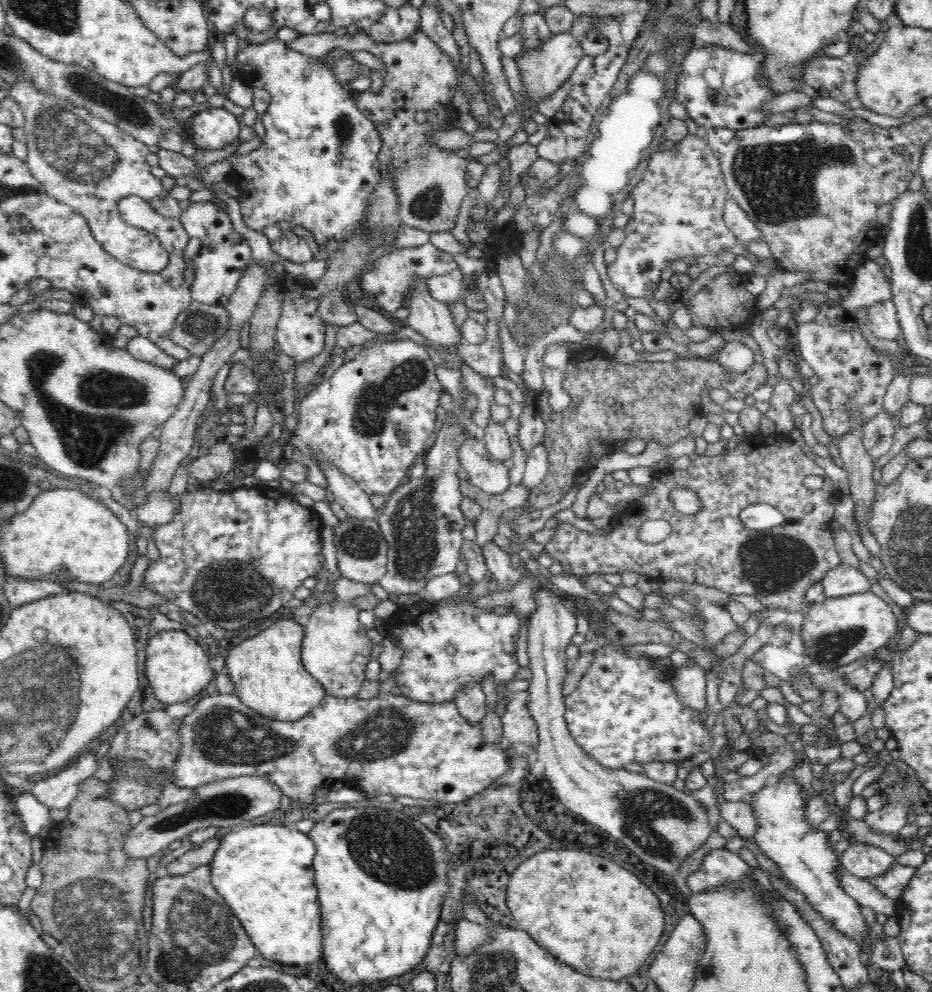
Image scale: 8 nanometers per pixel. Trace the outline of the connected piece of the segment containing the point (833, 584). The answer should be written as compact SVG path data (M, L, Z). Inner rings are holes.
M840 563L835 569L829 570L826 576L821 580L823 585L822 597L837 597L851 595L852 593L861 593L870 591L870 580L858 569L845 563Z

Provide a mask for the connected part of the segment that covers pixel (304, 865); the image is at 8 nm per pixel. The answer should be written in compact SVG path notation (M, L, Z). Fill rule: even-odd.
M263 822L259 826L253 825L239 832L230 832L220 841L209 865L212 885L246 928L245 931L263 962L312 964L322 959L322 916L318 892L314 886L314 856L314 842L306 834L288 826L265 826Z

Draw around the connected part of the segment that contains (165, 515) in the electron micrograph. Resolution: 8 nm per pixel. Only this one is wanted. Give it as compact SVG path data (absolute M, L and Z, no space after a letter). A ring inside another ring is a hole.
M166 489L152 491L147 495L145 504L139 504L135 509L130 510L134 518L155 529L162 524L172 522L180 508L180 499L170 497Z

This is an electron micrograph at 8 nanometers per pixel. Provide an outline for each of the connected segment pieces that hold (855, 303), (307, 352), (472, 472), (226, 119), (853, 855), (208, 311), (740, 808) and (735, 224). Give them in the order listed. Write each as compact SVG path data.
M869 258L858 266L851 284L851 292L842 297L838 304L851 313L860 308L870 308L875 302L893 298L890 280L884 275L882 267Z
M319 299L284 304L275 340L280 351L297 363L308 361L324 351L327 322L319 313Z
M468 435L458 448L460 467L468 473L468 481L488 494L502 494L511 485L509 470L493 458L484 440Z
M221 105L196 113L189 122L190 140L198 149L220 150L239 140L242 123Z
M851 843L841 855L842 866L854 876L872 879L897 864L896 857L870 844Z
M192 300L190 306L184 309L176 318L175 328L171 338L183 348L186 348L191 356L202 357L214 346L216 340L226 335L230 329L230 313L228 309L216 305L202 304Z
M748 800L719 802L718 810L720 811L720 817L730 824L732 829L736 830L738 836L743 839L755 837L758 823L756 823L754 811L750 808Z
M729 196L729 199L724 205L724 210L723 220L728 229L736 235L741 245L746 245L753 240L762 240L760 229L750 220L750 217L748 217L744 209L736 203L734 198Z

